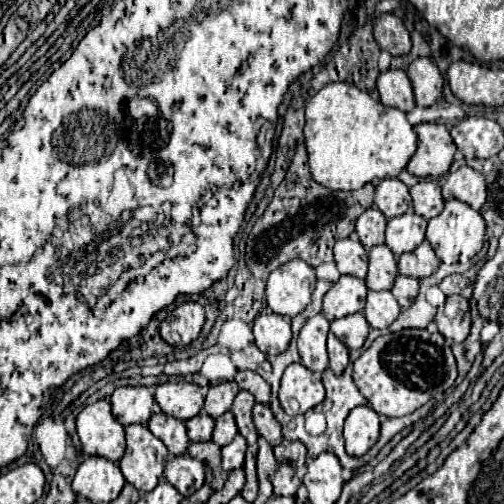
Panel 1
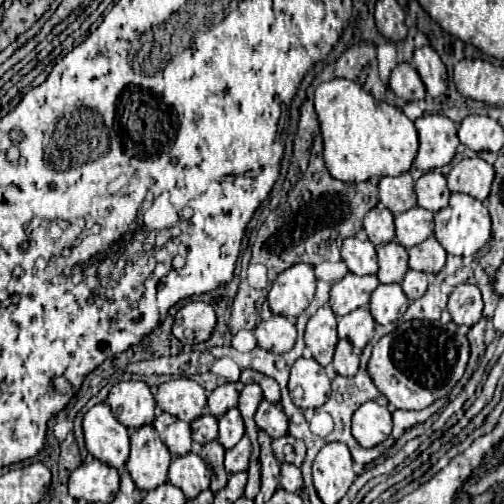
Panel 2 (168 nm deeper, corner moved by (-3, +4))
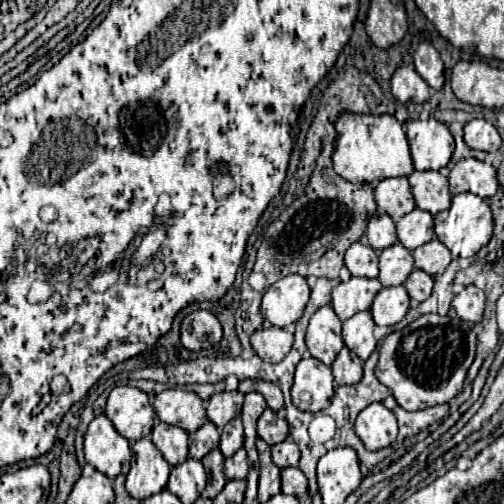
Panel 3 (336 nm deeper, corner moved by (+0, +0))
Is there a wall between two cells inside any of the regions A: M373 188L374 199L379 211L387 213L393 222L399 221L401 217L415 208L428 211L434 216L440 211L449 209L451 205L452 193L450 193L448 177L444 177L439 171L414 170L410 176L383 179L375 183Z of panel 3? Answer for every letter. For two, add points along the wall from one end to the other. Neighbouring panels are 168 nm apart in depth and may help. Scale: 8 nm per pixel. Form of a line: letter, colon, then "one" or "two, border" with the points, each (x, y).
A: two, border (408, 176), (410, 191), (416, 207)

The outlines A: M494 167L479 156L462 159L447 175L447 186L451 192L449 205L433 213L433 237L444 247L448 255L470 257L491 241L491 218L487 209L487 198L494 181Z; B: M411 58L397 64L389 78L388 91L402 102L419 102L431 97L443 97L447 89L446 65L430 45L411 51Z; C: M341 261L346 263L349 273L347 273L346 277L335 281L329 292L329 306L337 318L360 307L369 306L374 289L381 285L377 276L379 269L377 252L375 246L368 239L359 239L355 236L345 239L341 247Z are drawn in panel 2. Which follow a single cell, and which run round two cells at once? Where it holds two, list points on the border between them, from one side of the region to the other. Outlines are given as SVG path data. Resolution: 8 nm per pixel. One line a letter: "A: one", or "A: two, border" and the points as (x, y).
A: two, border (451, 193), (465, 192), (485, 202)
B: two, border (410, 60), (425, 86), (428, 98)
C: two, border (349, 272), (361, 275), (376, 274)

